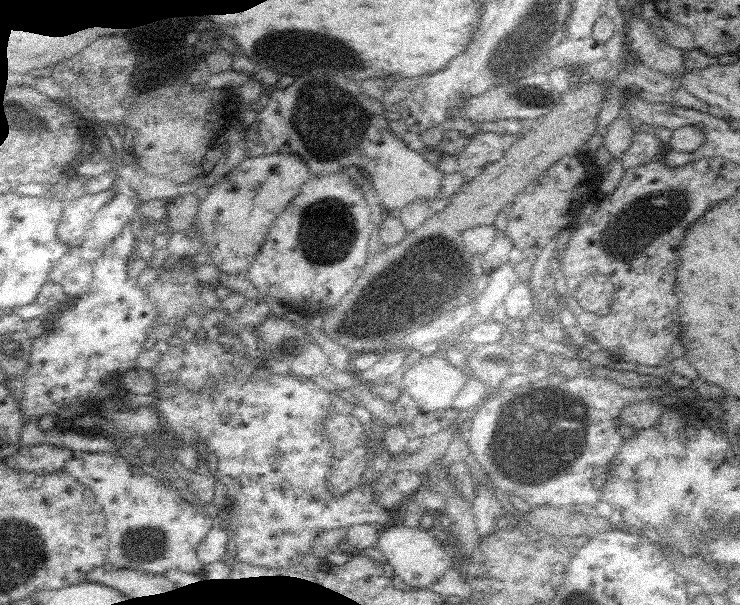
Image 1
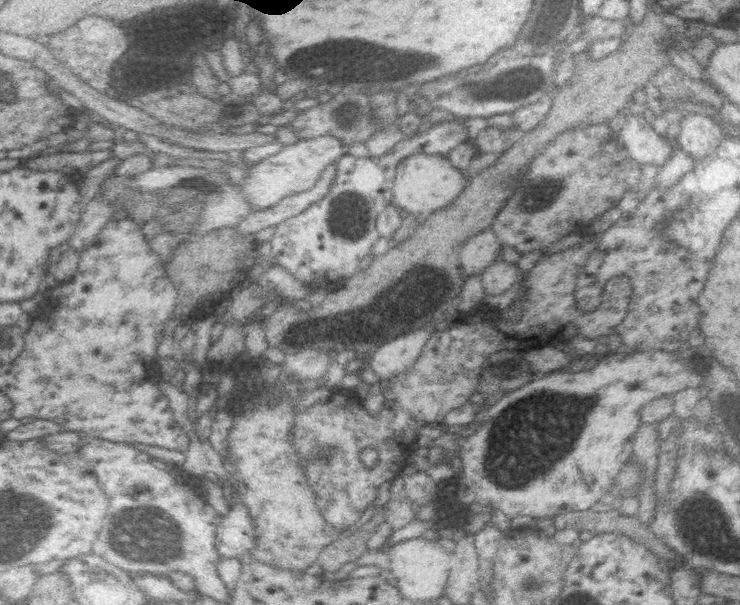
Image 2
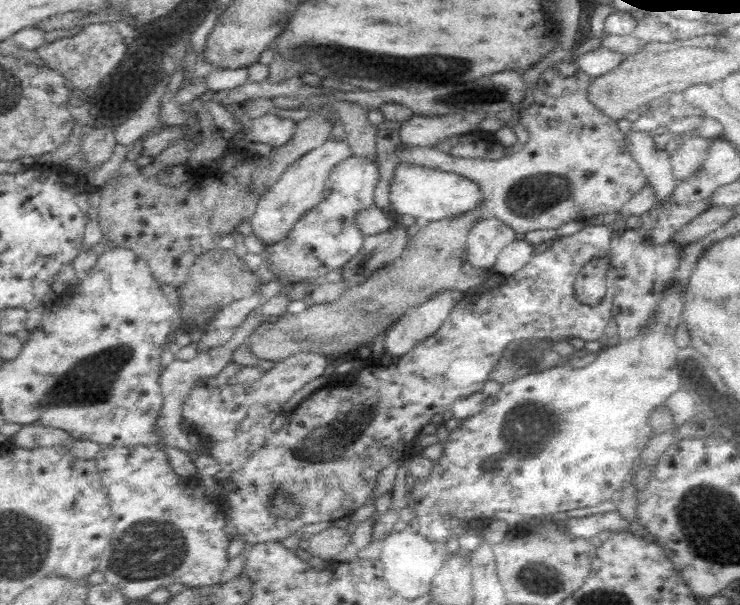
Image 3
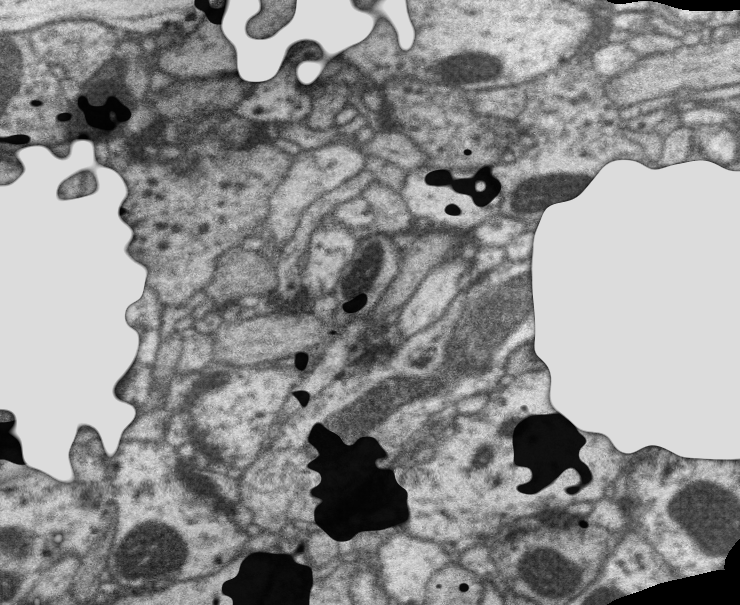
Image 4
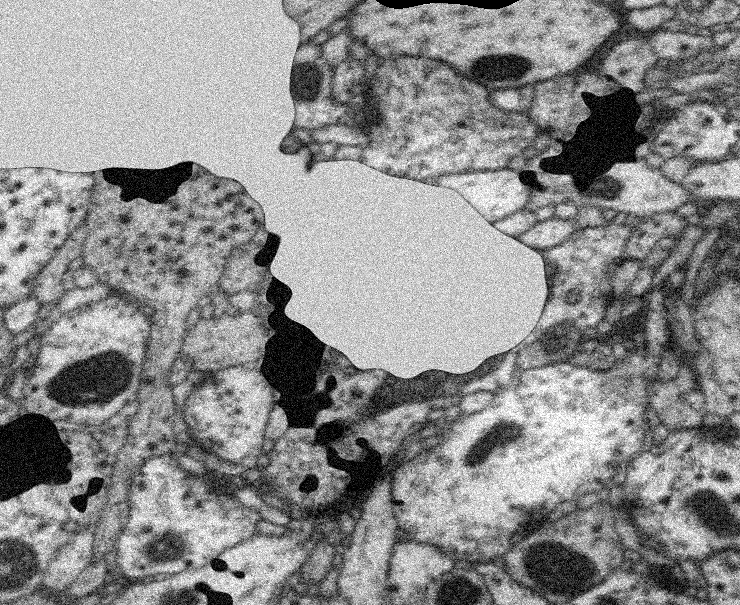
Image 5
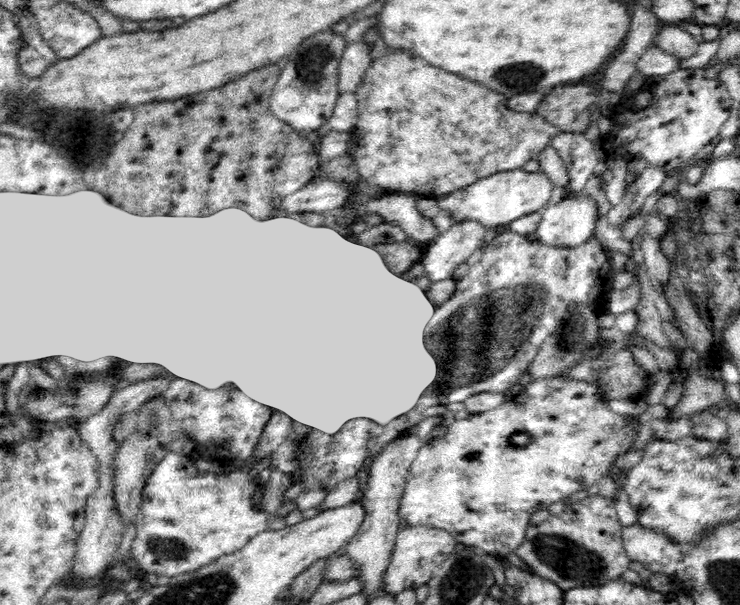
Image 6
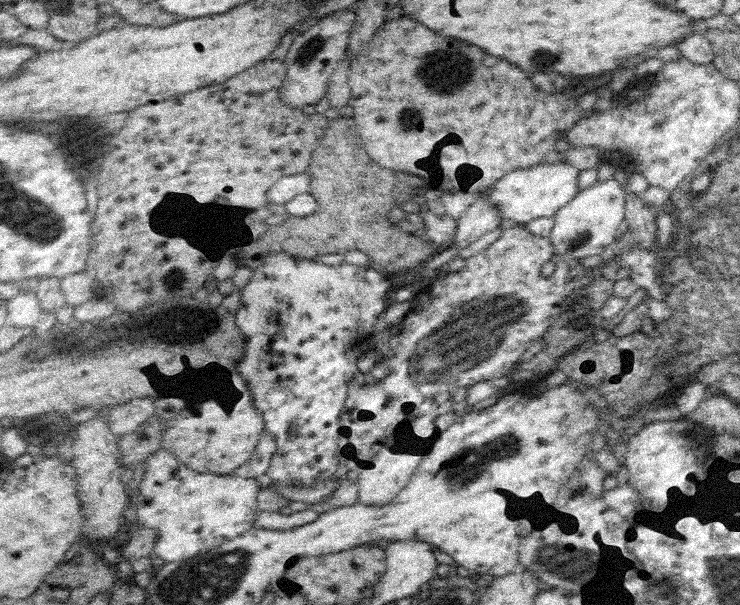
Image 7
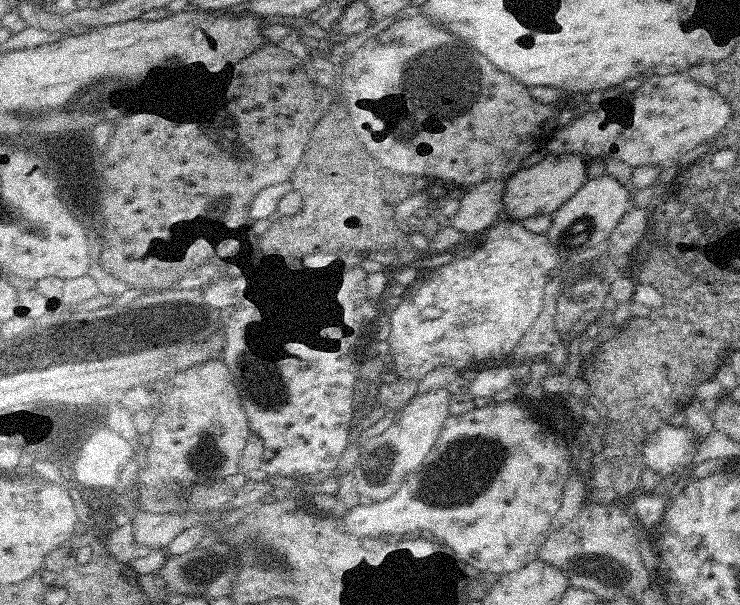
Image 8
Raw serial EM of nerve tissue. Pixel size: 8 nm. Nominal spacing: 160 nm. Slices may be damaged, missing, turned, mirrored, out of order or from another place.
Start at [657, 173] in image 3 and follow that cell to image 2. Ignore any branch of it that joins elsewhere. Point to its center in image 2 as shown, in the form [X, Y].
[639, 140]

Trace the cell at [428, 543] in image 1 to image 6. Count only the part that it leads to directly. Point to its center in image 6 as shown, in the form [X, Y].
[419, 551]

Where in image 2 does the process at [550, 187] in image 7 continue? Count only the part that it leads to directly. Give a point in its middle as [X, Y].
[422, 185]

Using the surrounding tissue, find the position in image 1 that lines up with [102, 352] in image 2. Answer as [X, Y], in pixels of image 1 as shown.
[103, 356]

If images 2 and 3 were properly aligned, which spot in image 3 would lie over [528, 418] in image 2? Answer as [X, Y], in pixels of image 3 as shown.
[531, 411]

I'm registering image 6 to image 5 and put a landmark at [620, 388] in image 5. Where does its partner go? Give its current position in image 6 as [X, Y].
[635, 396]

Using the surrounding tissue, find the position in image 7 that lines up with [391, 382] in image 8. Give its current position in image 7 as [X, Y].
[394, 388]

